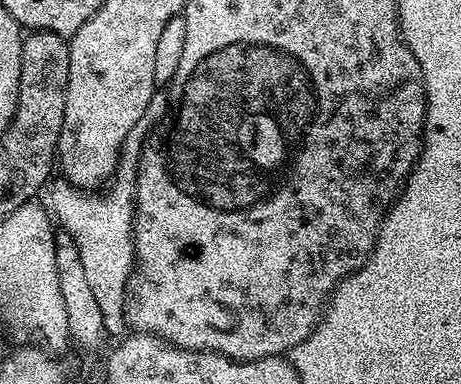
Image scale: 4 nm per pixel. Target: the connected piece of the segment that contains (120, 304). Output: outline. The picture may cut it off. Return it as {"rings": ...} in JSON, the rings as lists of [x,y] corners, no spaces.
{"rings":[[[134,131],[126,135],[116,165],[114,180],[101,191],[78,188],[65,177],[55,178],[48,187],[48,204],[57,226],[68,232],[80,255],[85,278],[100,307],[105,332],[123,336],[127,328],[124,320],[124,296],[135,268],[135,249],[132,231],[135,221],[137,167],[147,134]]]}

